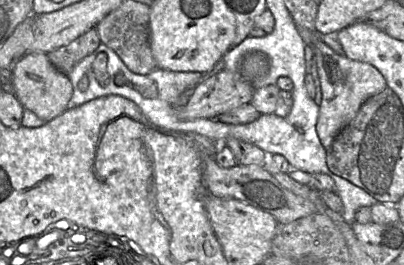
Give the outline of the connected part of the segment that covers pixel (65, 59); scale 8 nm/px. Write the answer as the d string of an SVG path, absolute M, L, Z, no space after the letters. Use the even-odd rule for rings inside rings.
M92 28L68 45L46 54L55 68L67 74L79 61L93 53L100 43L97 29Z

